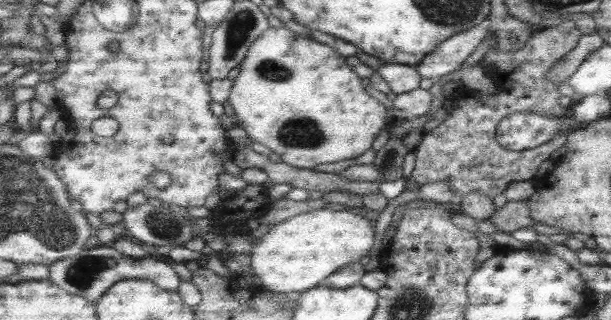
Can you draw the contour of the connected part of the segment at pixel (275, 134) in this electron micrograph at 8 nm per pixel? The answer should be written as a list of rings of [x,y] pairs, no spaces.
[[[272,22],[268,27],[250,46],[246,56],[240,63],[240,72],[238,76],[233,80],[233,85],[229,94],[228,102],[234,108],[237,124],[242,127],[242,130],[246,131],[248,137],[252,138],[254,142],[263,144],[268,148],[269,152],[275,152],[279,154],[284,164],[301,168],[301,169],[313,169],[318,164],[330,164],[330,162],[340,162],[342,160],[348,160],[364,154],[366,150],[372,148],[372,142],[378,136],[380,130],[386,126],[388,117],[388,109],[386,106],[377,101],[370,94],[366,93],[362,79],[346,62],[344,56],[340,56],[338,52],[334,52],[330,46],[326,44],[320,44],[320,42],[314,42],[314,40],[294,33],[290,29],[282,26],[281,24]]]

